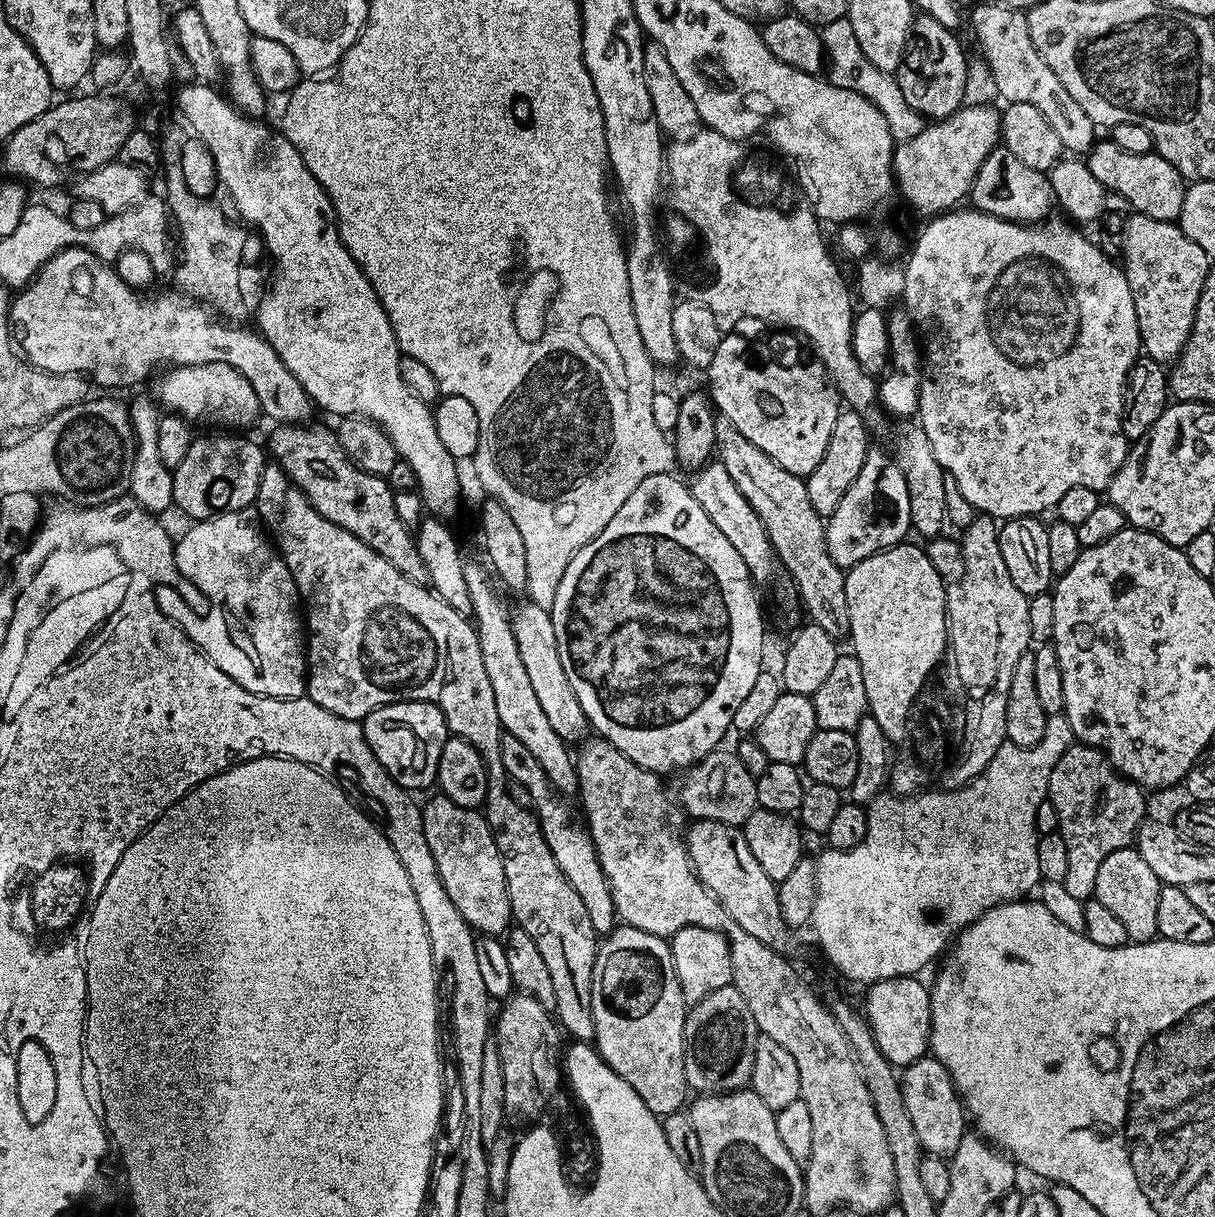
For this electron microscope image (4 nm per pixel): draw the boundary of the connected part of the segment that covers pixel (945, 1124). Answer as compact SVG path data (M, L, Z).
M925 1054L918 1062L910 1062L910 1066L899 1073L899 1078L902 1102L906 1104L906 1114L910 1116L921 1149L929 1156L951 1158L954 1150L958 1150L958 1142L966 1135L966 1109L950 1074L935 1056Z

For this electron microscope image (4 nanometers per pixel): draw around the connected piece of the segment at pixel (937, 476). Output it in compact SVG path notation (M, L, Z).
M919 423L897 424L900 425L893 430L886 448L895 460L898 470L902 470L902 478L906 478L906 494L910 494L912 528L920 531L924 538L939 536L945 531L944 524L946 526L946 521L949 519L949 505L946 502L946 491L943 485L945 470L938 462L938 458L934 458L930 438L926 438L926 430L922 430Z

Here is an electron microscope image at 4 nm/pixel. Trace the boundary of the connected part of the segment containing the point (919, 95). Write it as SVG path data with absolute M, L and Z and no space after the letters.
M917 15L912 21L904 59L895 73L902 98L906 98L906 103L918 110L920 116L932 122L945 120L957 112L966 100L964 91L968 88L968 60L956 35L953 29L942 26L938 18Z

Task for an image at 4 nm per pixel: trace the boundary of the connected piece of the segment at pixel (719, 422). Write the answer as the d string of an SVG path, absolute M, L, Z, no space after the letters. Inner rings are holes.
M721 415L716 417L714 456L719 464L726 466L734 486L738 486L738 491L742 493L742 498L746 498L746 502L754 506L754 514L762 518L762 526L766 526L766 534L776 551L779 567L783 571L785 568L789 578L792 579L790 584L798 597L798 604L803 615L811 623L822 626L822 630L826 630L828 636L847 637L850 633L850 606L846 606L846 582L844 581L846 572L845 569L837 566L828 554L826 520L818 514L818 510L814 510L814 505L810 503L810 494L806 494L804 485L805 477L790 474L790 470L778 466L778 462L774 462L774 458L770 458L766 450L758 450L758 446L754 446L754 442L750 442L750 438L746 438L742 430L738 430L734 422L730 422L730 418Z

